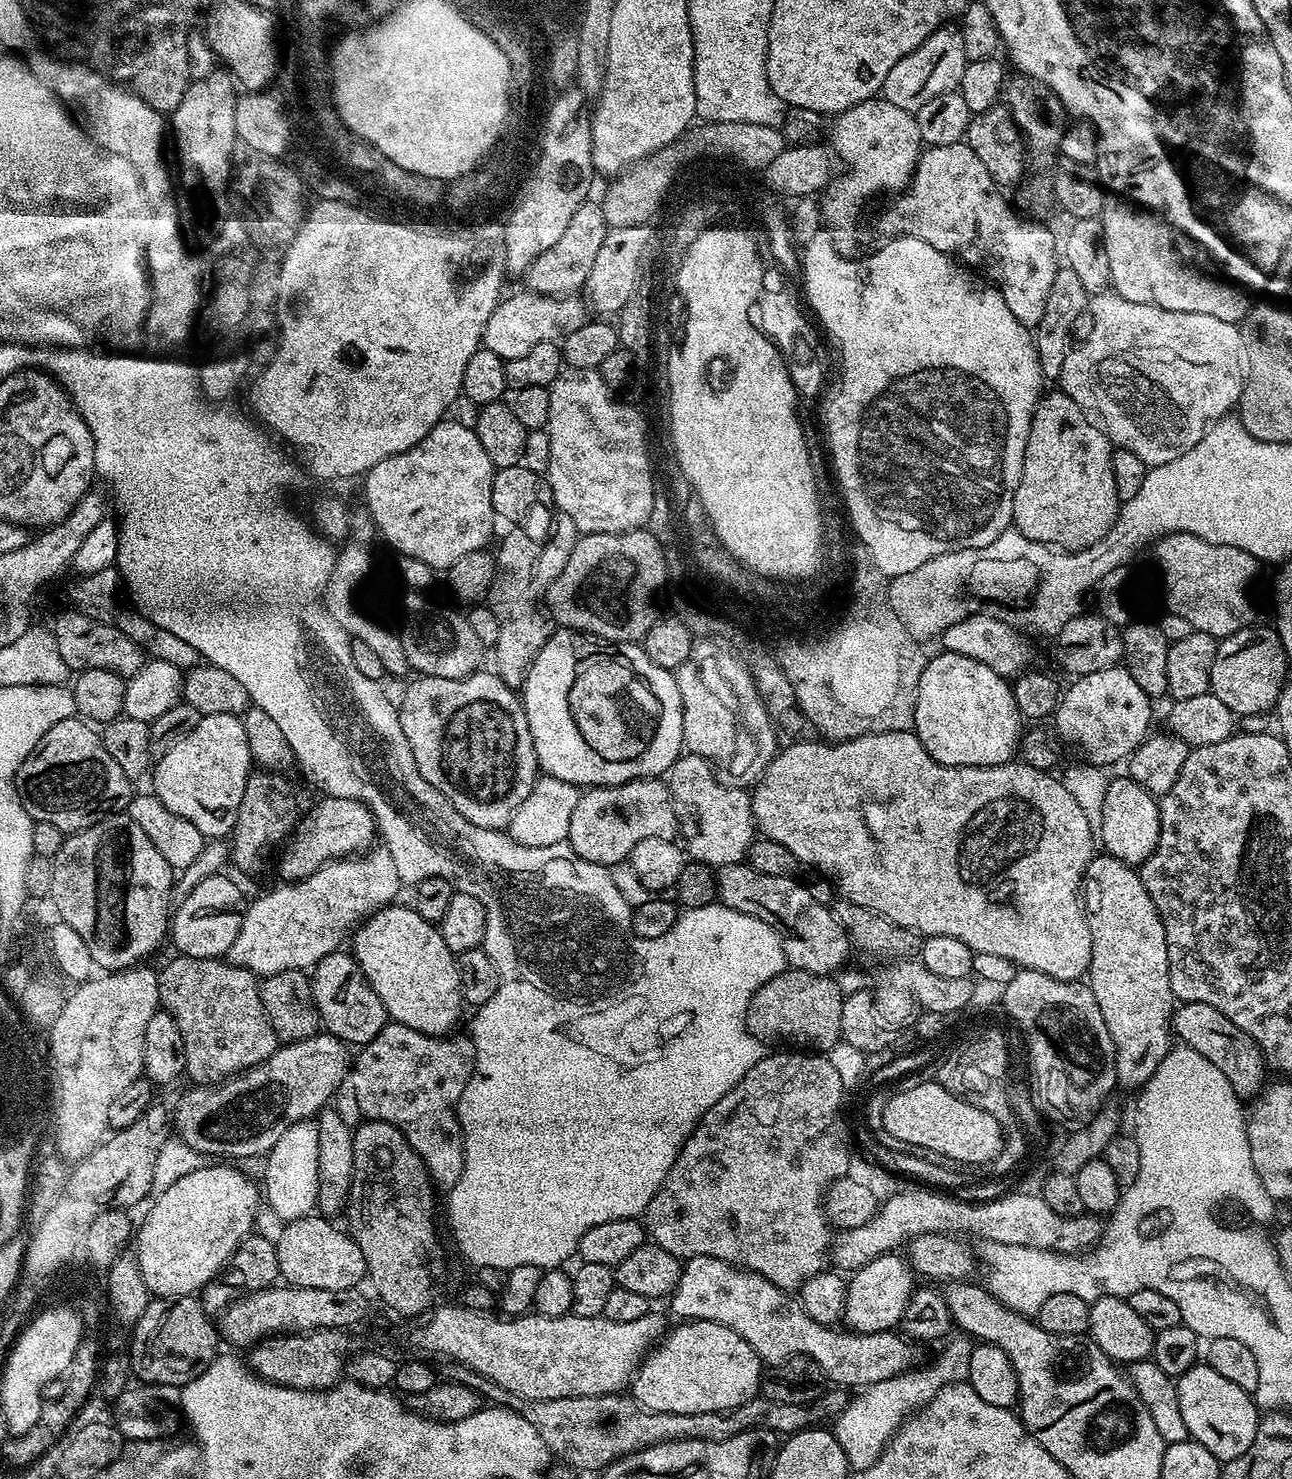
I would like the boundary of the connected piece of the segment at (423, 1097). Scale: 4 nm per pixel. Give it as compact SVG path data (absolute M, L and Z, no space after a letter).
M388 1022L383 1030L355 1053L350 1064L350 1087L356 1096L357 1109L369 1120L393 1124L428 1168L428 1175L444 1190L458 1182L464 1165L464 1134L456 1115L462 1090L476 1070L476 1045L467 1035L448 1040L447 1035L431 1036L405 1024Z

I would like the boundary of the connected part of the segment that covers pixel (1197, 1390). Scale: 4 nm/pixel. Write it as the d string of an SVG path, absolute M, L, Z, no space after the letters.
M1206 1362L1196 1363L1176 1380L1176 1407L1182 1414L1182 1422L1186 1422L1189 1437L1206 1446L1221 1462L1238 1458L1238 1454L1250 1450L1262 1415L1253 1393L1234 1386L1234 1382L1222 1378L1222 1374Z

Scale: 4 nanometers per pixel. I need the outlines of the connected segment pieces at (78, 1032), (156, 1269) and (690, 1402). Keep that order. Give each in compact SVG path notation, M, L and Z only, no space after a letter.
M148 966L124 968L121 972L105 971L83 981L77 987L80 989L65 999L61 1014L54 1026L46 1032L50 1063L56 1071L56 1113L52 1116L52 1124L56 1127L56 1148L65 1161L84 1160L105 1141L110 1132L110 1106L114 1106L116 1099L141 1079L146 1022L161 1007L157 969L144 967Z
M216 1164L213 1168L195 1168L190 1174L186 1174L186 1178L178 1178L174 1186L159 1193L155 1199L152 1209L135 1229L134 1253L151 1295L156 1298L171 1298L199 1293L217 1279L215 1276L220 1271L225 1271L240 1241L253 1231L256 1203L259 1200L261 1202L262 1196L261 1193L260 1196L256 1193L256 1184L246 1173L239 1172L236 1168L227 1168L224 1164Z
M709 1320L680 1322L671 1332L653 1347L630 1381L630 1395L644 1408L674 1414L728 1412L758 1396L762 1361L746 1338Z

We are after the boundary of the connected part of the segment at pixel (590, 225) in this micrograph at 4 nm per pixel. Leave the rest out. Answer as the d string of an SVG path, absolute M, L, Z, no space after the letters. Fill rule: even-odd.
M588 198L568 219L568 226L562 232L562 238L549 243L533 259L526 271L527 287L533 293L546 296L567 296L577 293L587 283L594 258L607 238L610 227L603 218L603 210L596 200Z

